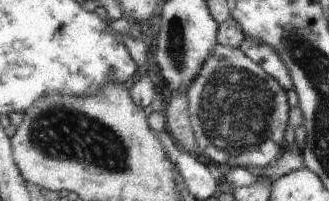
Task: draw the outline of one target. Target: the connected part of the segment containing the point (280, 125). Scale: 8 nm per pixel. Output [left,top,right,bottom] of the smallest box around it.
[188,45,292,167]

